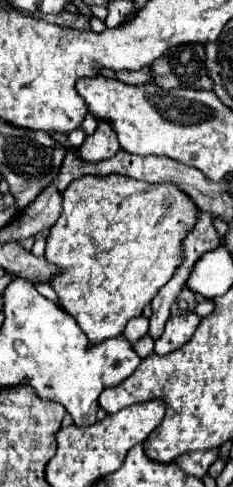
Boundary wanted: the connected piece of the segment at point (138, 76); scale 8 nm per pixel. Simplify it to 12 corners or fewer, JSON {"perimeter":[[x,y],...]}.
{"perimeter":[[149,68],[117,72],[117,80],[125,84],[151,82]]}

